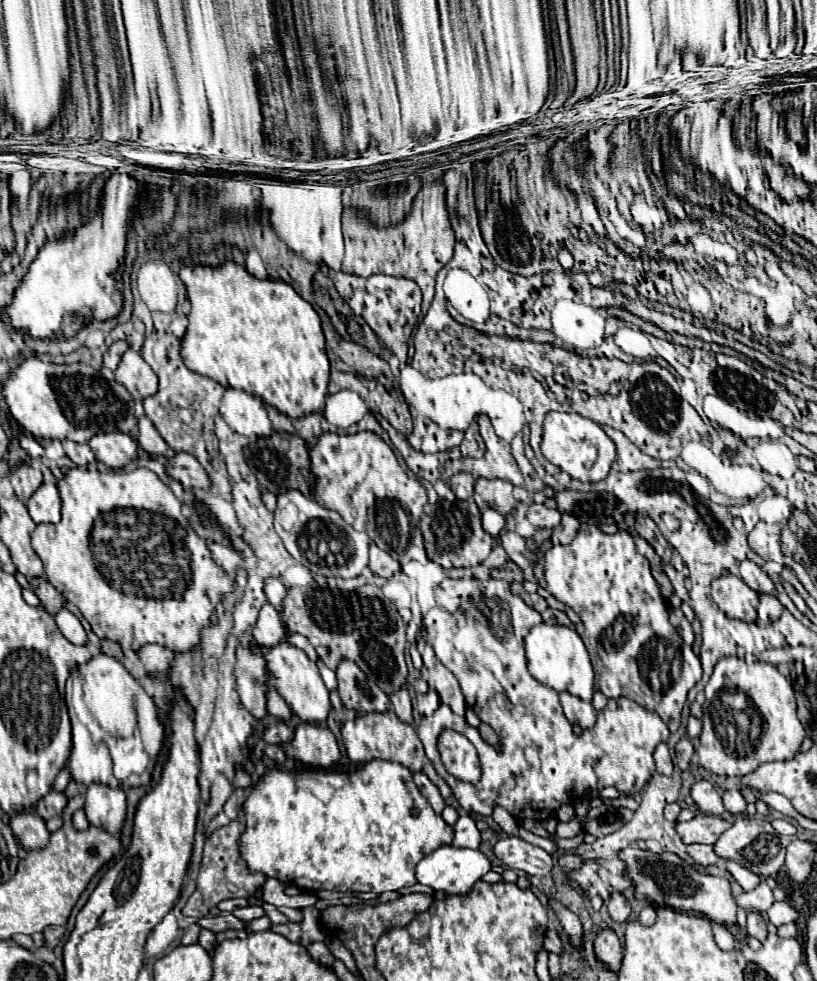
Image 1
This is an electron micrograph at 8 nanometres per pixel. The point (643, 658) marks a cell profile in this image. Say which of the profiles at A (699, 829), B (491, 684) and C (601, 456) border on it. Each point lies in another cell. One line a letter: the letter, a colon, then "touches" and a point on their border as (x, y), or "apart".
A: apart
B: touches (645, 708)
C: apart

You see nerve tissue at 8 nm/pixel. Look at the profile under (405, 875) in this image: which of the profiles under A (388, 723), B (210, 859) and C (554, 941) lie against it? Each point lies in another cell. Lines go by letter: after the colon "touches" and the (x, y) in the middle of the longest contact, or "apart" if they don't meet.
A: touches (388, 760)
B: touches (242, 857)
C: apart

